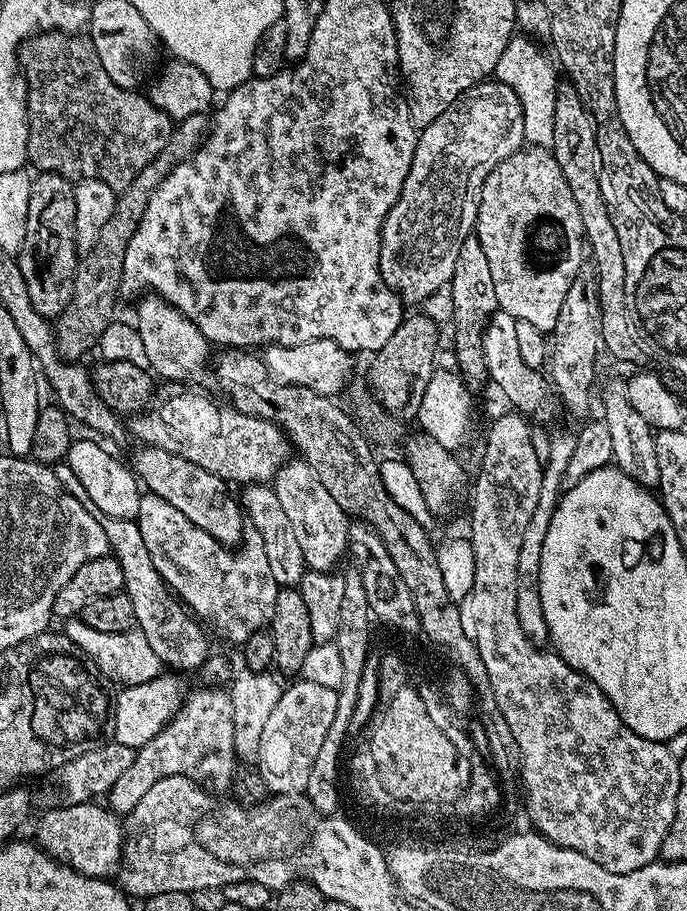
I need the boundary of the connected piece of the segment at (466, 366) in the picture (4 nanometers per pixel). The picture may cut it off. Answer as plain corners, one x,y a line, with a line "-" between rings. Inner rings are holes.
474,234
466,238
459,251
450,283
451,290
452,320
456,323
456,360
460,363
458,368
469,385
480,384
488,376
484,333
498,305
494,294
494,278
490,278
490,262
486,262
486,250
482,250
482,242

